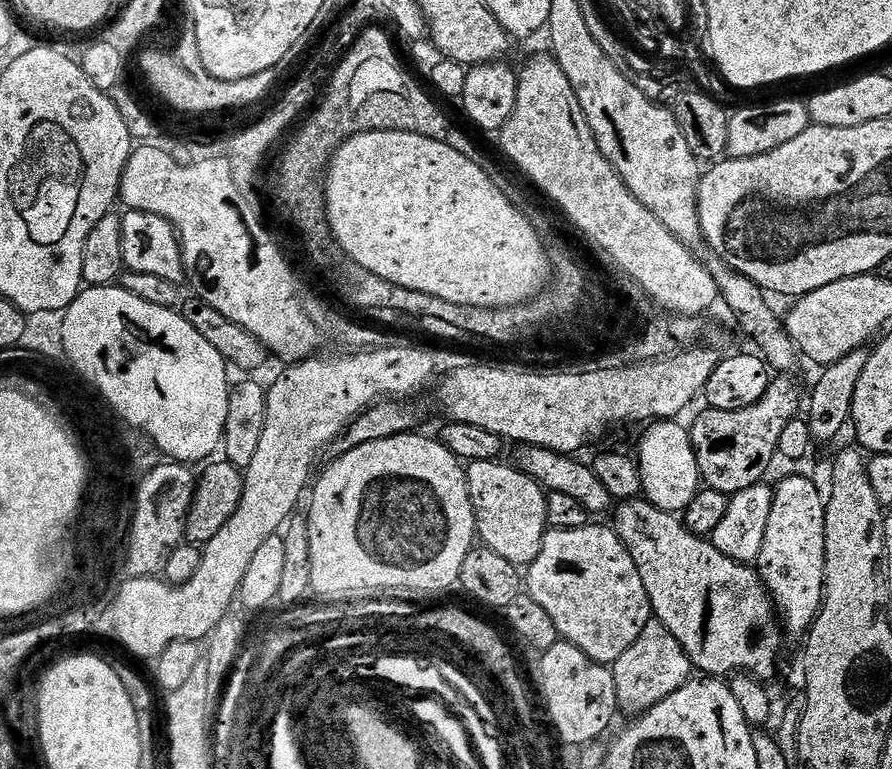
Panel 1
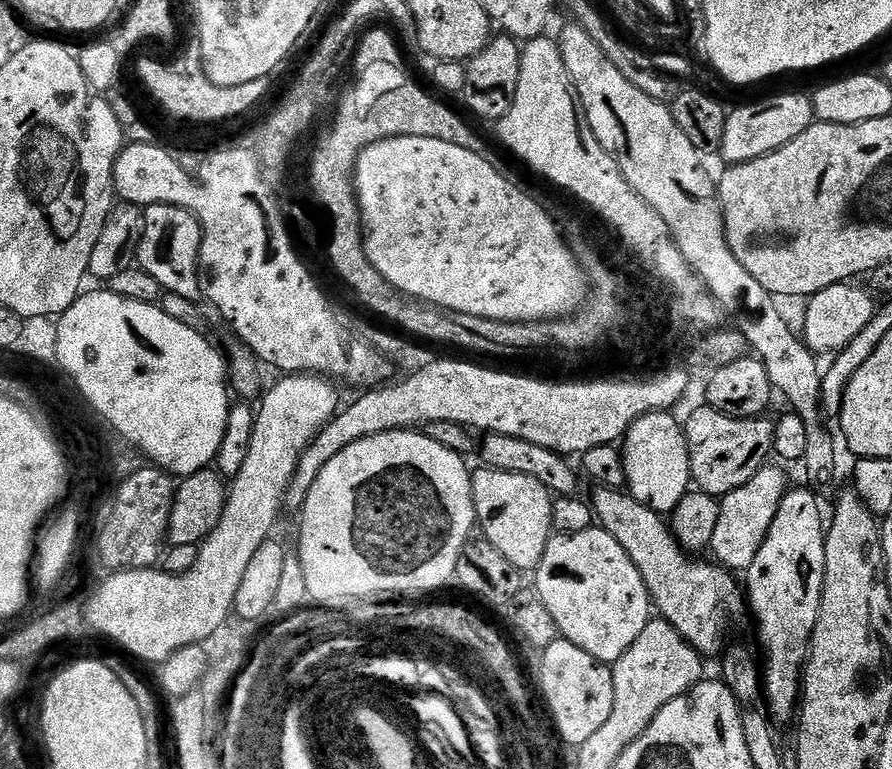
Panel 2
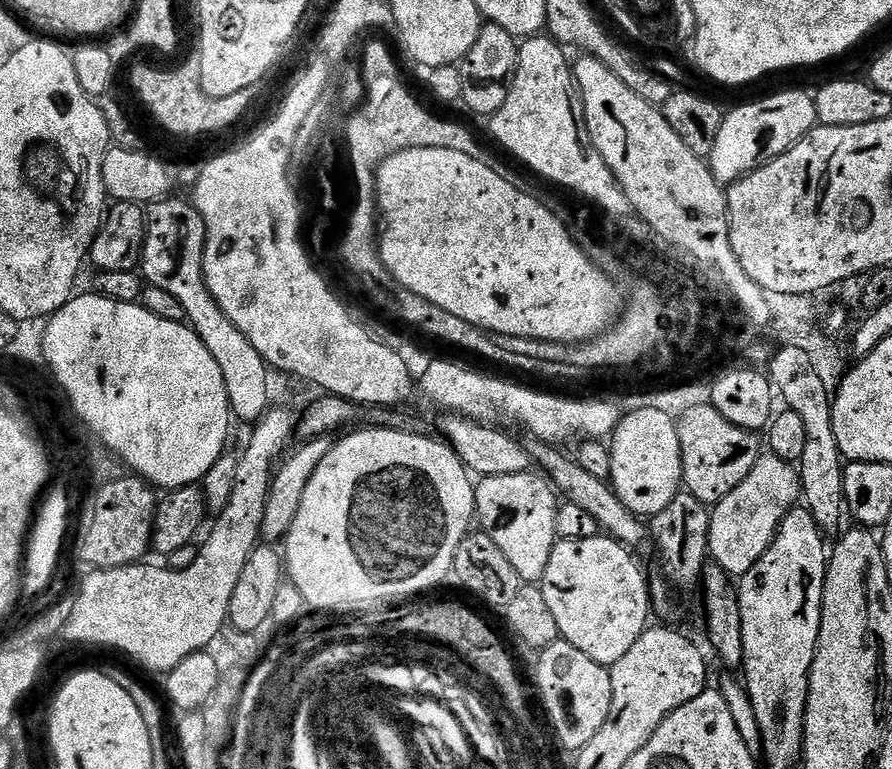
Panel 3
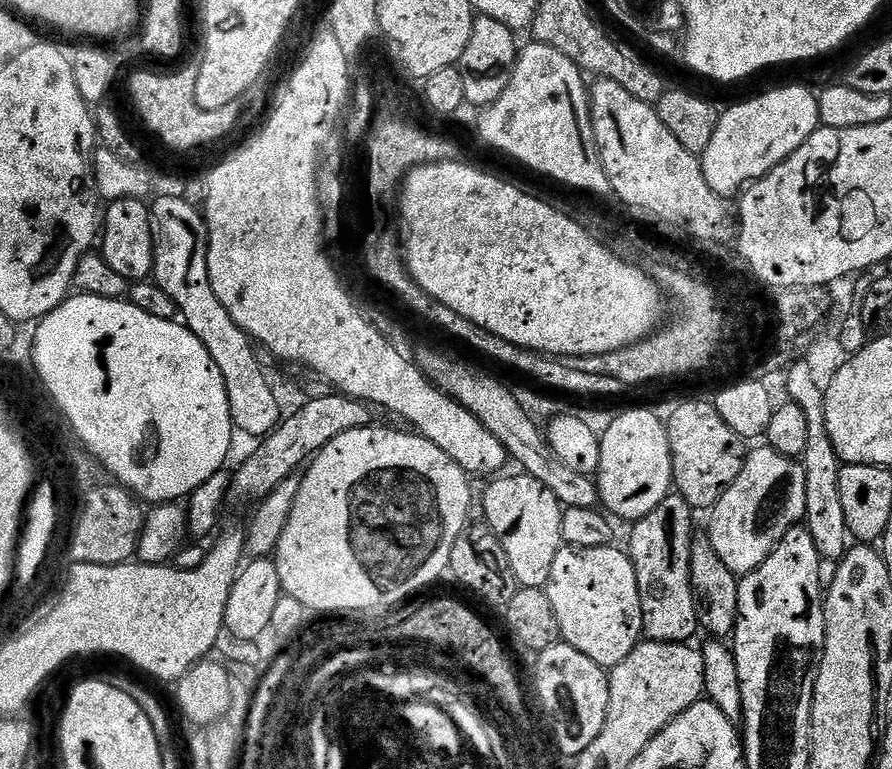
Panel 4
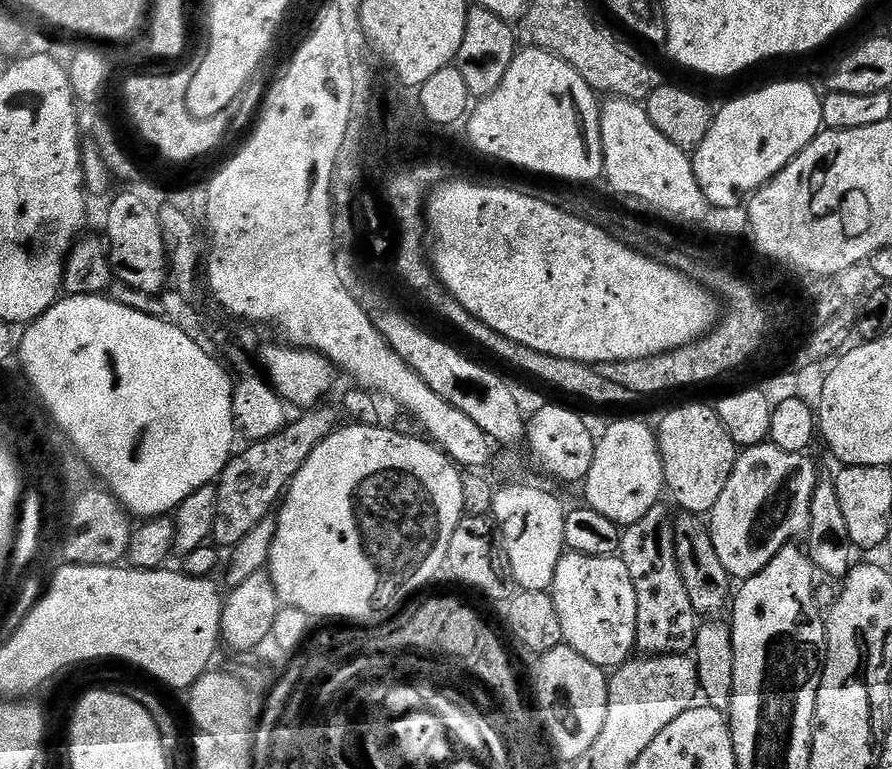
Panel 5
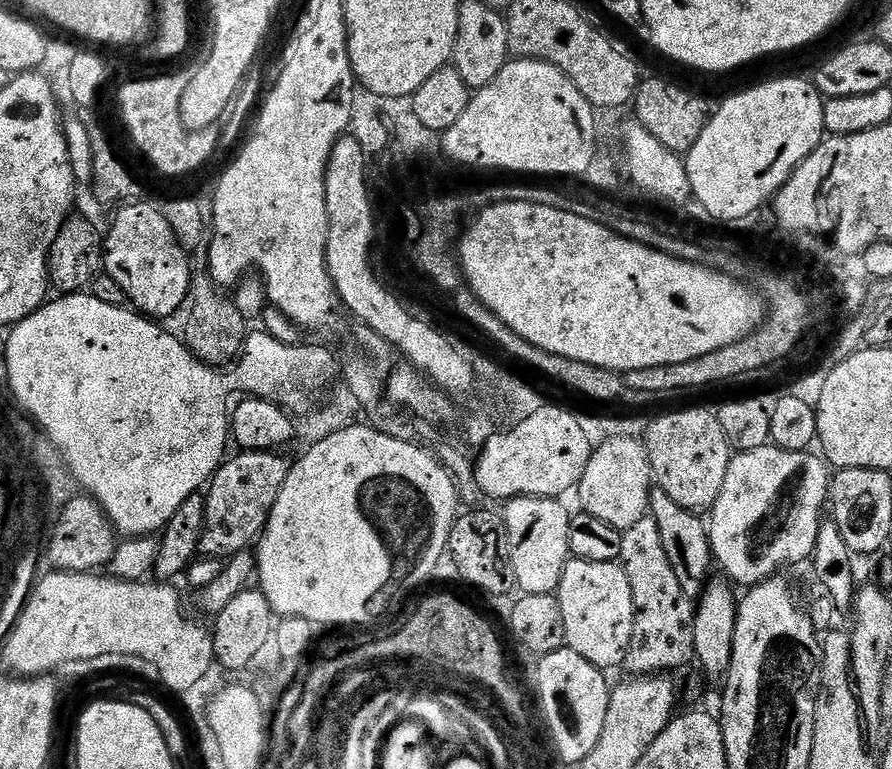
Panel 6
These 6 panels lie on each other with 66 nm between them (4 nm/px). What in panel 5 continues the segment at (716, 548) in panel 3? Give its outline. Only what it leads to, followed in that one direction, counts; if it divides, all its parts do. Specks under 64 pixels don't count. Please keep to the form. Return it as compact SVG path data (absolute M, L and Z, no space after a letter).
M771 442L756 444L752 448L745 448L737 455L736 465L730 474L730 482L726 482L726 490L722 490L722 498L718 498L716 505L712 507L710 513L710 531L714 548L718 552L718 558L722 560L723 566L729 572L732 578L743 582L749 580L751 576L757 576L769 562L771 562L787 544L799 541L807 533L810 526L810 500L814 498L814 490L818 483L818 475L816 476L816 464L811 460L811 455L802 452L787 452L786 450L778 450L778 446L774 446Z

